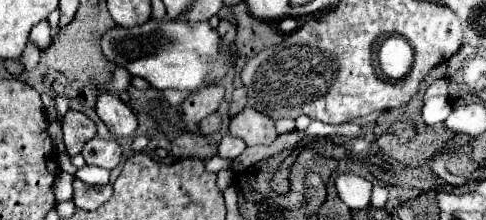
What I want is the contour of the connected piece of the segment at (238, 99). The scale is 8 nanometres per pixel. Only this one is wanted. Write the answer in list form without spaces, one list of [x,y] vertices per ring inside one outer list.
[[[241,87],[241,89],[235,89],[235,91],[233,91],[233,101],[231,101],[231,105],[229,105],[229,115],[231,115],[231,117],[237,115],[237,113],[245,107],[245,103],[247,103],[245,89],[243,89],[243,87]]]

